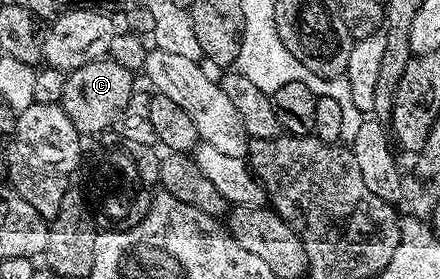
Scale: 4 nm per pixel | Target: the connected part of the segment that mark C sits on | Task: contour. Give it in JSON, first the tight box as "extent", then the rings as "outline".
{"extent":[61,59,137,134],"outline":[[[110,59],[90,61],[81,67],[70,70],[63,81],[63,98],[61,104],[65,115],[73,119],[80,134],[103,133],[107,128],[118,122],[119,116],[125,111],[131,94],[136,92],[137,85],[132,70],[118,65]]]}

